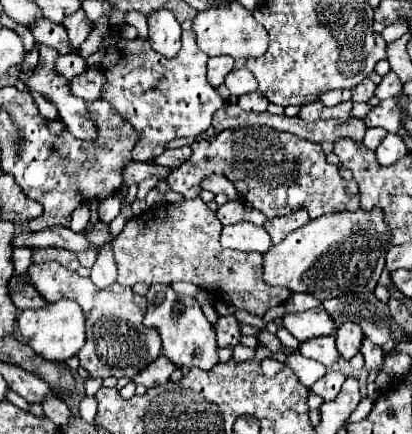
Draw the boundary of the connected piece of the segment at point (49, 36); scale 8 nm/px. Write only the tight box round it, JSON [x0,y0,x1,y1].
[30,19,80,55]

